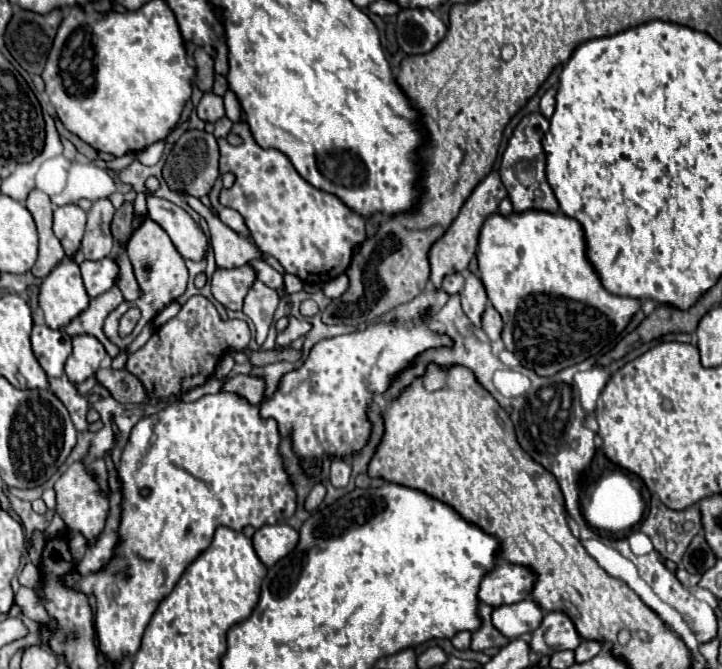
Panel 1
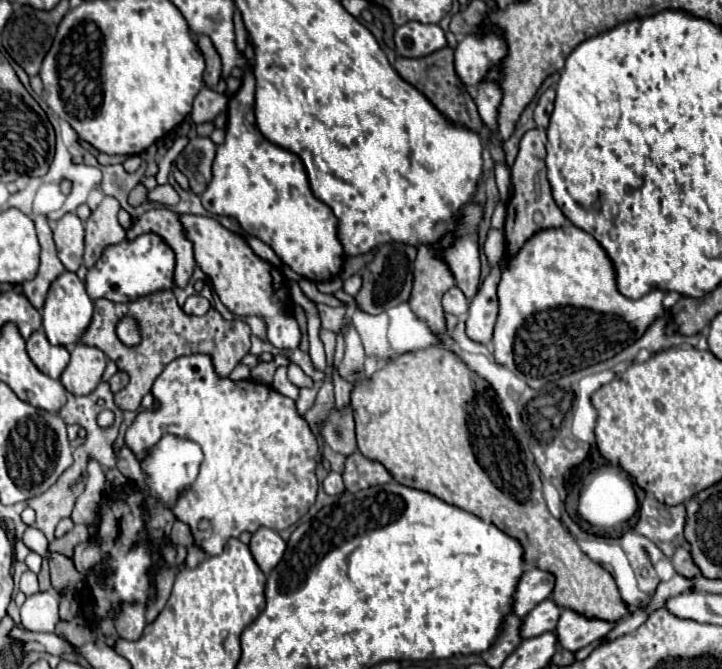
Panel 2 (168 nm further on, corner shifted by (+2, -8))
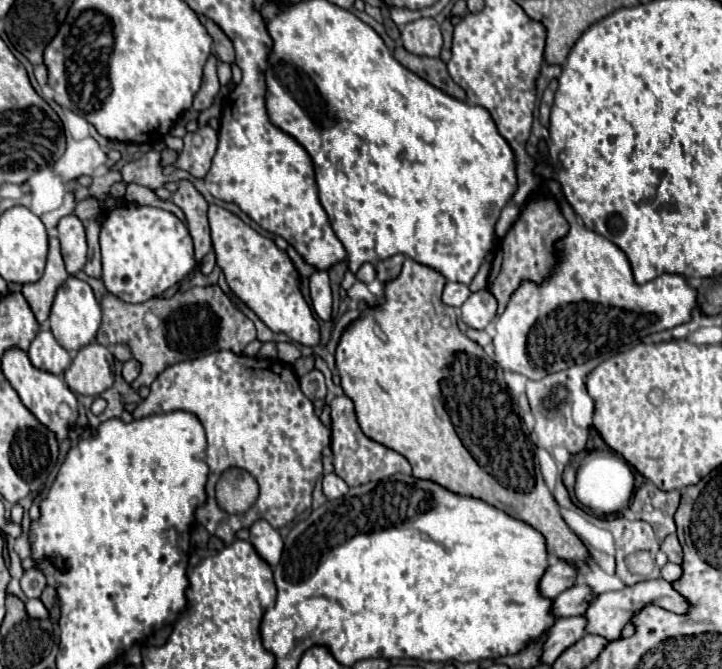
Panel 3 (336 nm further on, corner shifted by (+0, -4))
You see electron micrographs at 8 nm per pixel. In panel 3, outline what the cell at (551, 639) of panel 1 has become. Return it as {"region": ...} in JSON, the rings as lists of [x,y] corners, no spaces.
{"region":[[[659,577],[659,579],[653,579],[653,581],[641,581],[637,585],[623,587],[621,591],[599,595],[599,601],[595,601],[595,605],[591,605],[591,609],[587,609],[587,613],[585,613],[585,617],[587,617],[587,633],[601,635],[607,641],[619,639],[623,627],[631,621],[631,617],[637,615],[647,605],[659,605],[659,607],[669,609],[673,613],[685,613],[687,611],[687,601],[683,601],[683,597],[679,597],[679,593],[675,593],[675,589],[671,587],[669,581]]]}

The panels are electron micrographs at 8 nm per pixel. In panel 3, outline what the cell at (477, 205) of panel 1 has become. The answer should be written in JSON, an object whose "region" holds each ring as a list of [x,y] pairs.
{"region":[[[405,259],[399,277],[383,283],[385,301],[375,307],[365,307],[361,317],[345,327],[335,351],[335,365],[345,395],[355,403],[363,433],[407,457],[413,467],[413,477],[429,479],[449,491],[483,499],[507,515],[529,523],[547,539],[549,553],[573,565],[577,565],[577,559],[589,559],[585,545],[563,521],[557,501],[543,483],[541,471],[537,471],[535,451],[523,433],[519,409],[503,379],[503,369],[475,341],[459,331],[455,309],[445,307],[441,301],[443,285],[445,277],[441,273]]]}

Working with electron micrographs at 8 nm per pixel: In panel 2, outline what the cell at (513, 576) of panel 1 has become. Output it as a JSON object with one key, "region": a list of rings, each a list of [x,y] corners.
{"region":[[[525,565],[523,575],[517,583],[515,595],[513,595],[513,615],[517,617],[525,617],[525,613],[529,613],[537,603],[541,603],[543,599],[549,597],[553,589],[553,575],[545,573],[537,567]]]}

